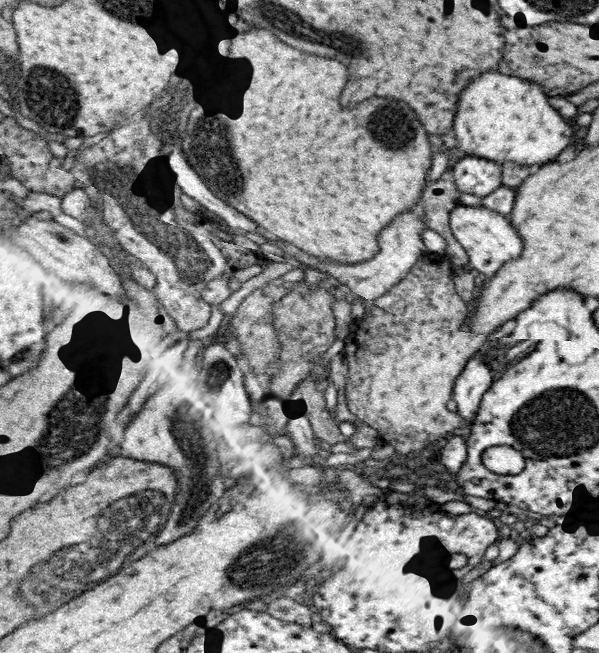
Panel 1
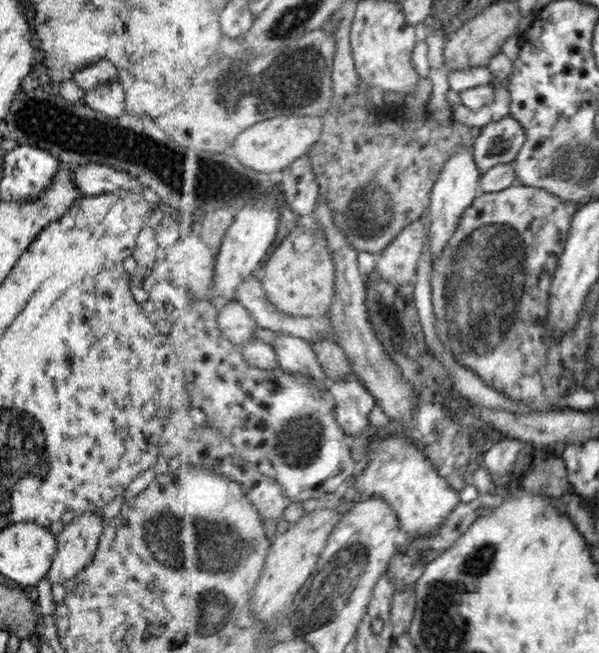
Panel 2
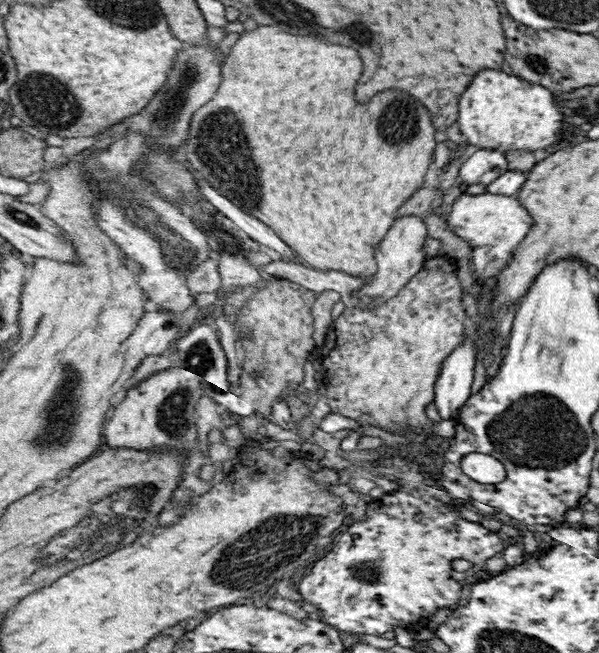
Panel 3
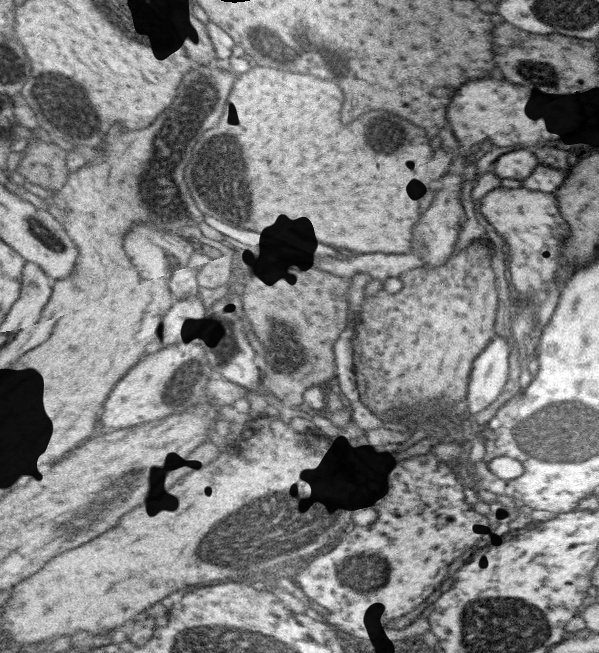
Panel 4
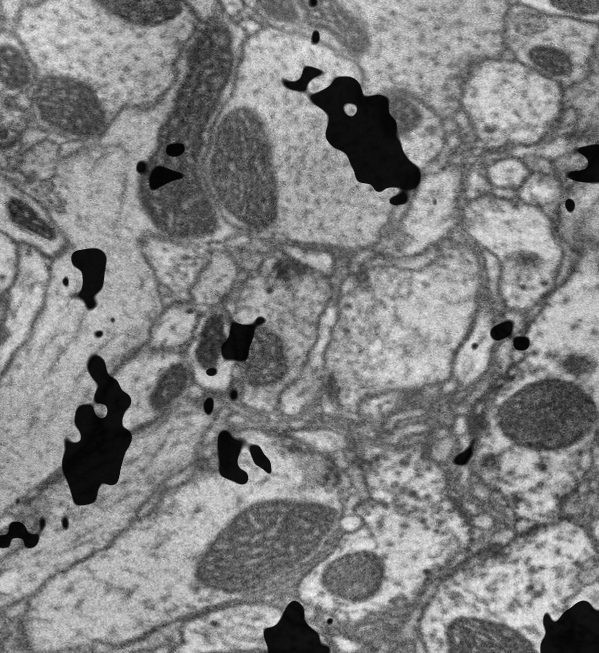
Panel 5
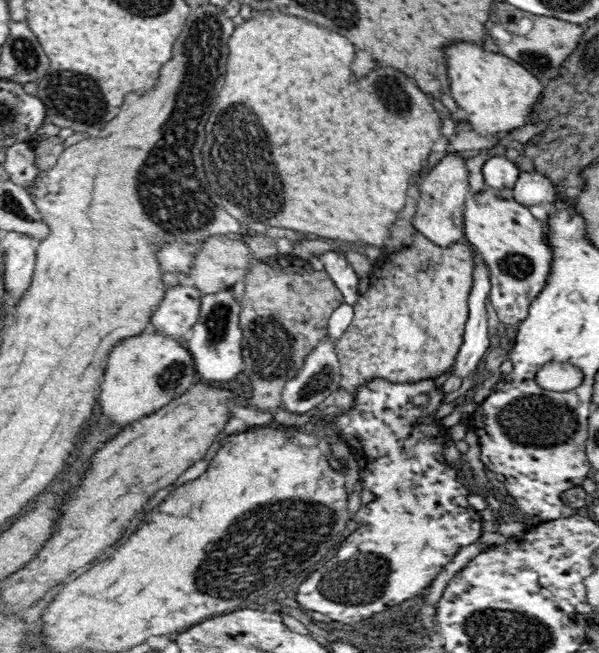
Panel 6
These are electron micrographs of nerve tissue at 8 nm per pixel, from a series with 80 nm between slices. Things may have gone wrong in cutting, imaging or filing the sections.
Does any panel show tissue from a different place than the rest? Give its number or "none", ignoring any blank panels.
2

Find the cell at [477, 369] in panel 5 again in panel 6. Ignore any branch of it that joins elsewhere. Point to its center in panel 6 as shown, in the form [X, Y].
[474, 340]

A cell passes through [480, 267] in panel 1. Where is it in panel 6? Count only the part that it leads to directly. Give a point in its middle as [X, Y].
[511, 242]

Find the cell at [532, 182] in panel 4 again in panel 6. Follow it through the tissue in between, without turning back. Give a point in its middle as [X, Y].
[531, 188]

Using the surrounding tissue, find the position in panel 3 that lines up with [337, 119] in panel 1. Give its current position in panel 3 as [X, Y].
[347, 122]

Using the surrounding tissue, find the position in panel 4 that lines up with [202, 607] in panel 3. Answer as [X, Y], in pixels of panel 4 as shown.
[189, 580]

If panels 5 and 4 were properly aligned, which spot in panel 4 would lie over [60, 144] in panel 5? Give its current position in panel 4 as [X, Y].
[63, 146]

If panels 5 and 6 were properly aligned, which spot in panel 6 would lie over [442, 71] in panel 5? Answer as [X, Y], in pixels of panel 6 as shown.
[434, 59]

